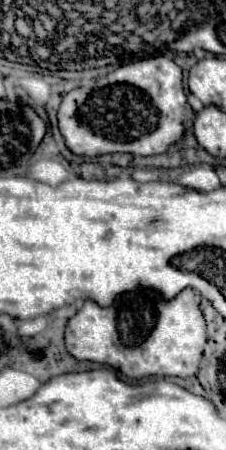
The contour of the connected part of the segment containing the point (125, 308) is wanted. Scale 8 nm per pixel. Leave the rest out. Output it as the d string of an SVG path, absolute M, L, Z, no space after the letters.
M186 288L170 302L152 290L124 294L114 306L100 308L86 300L66 326L66 350L76 360L108 364L126 378L142 380L150 376L188 378L198 372L206 344L206 324L194 290Z

